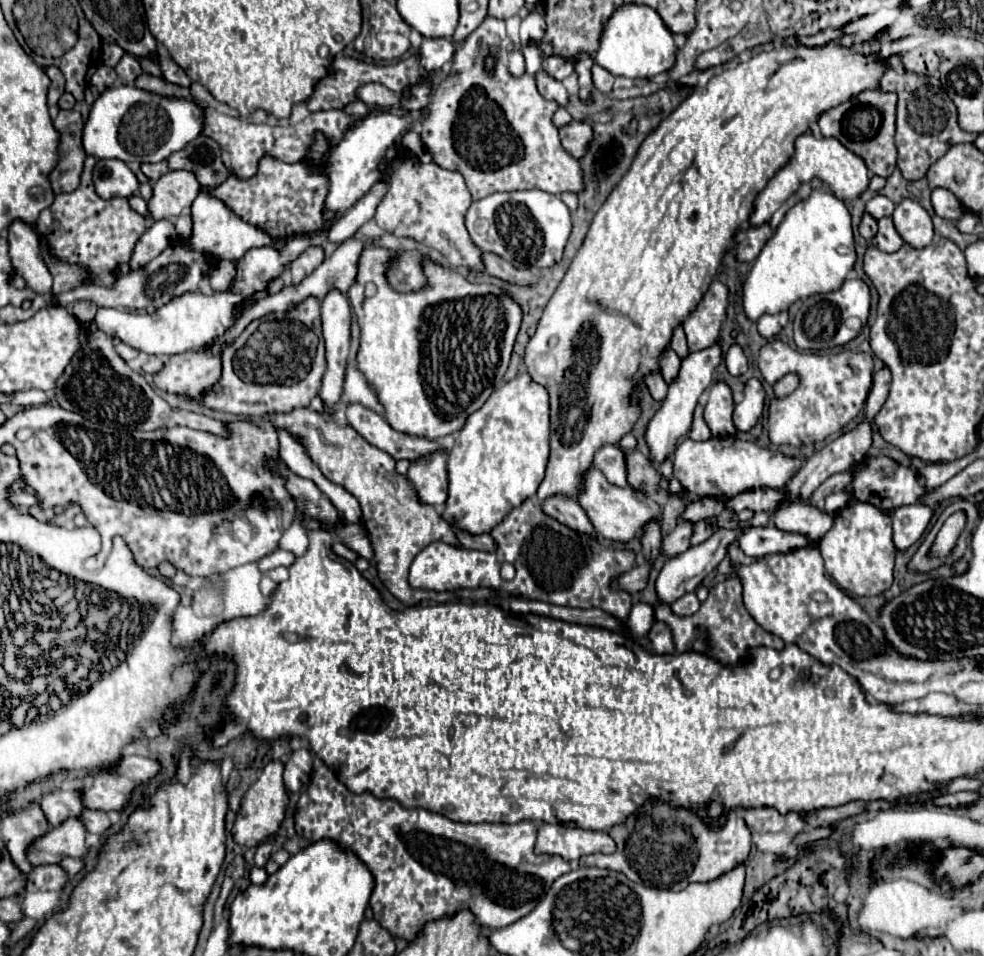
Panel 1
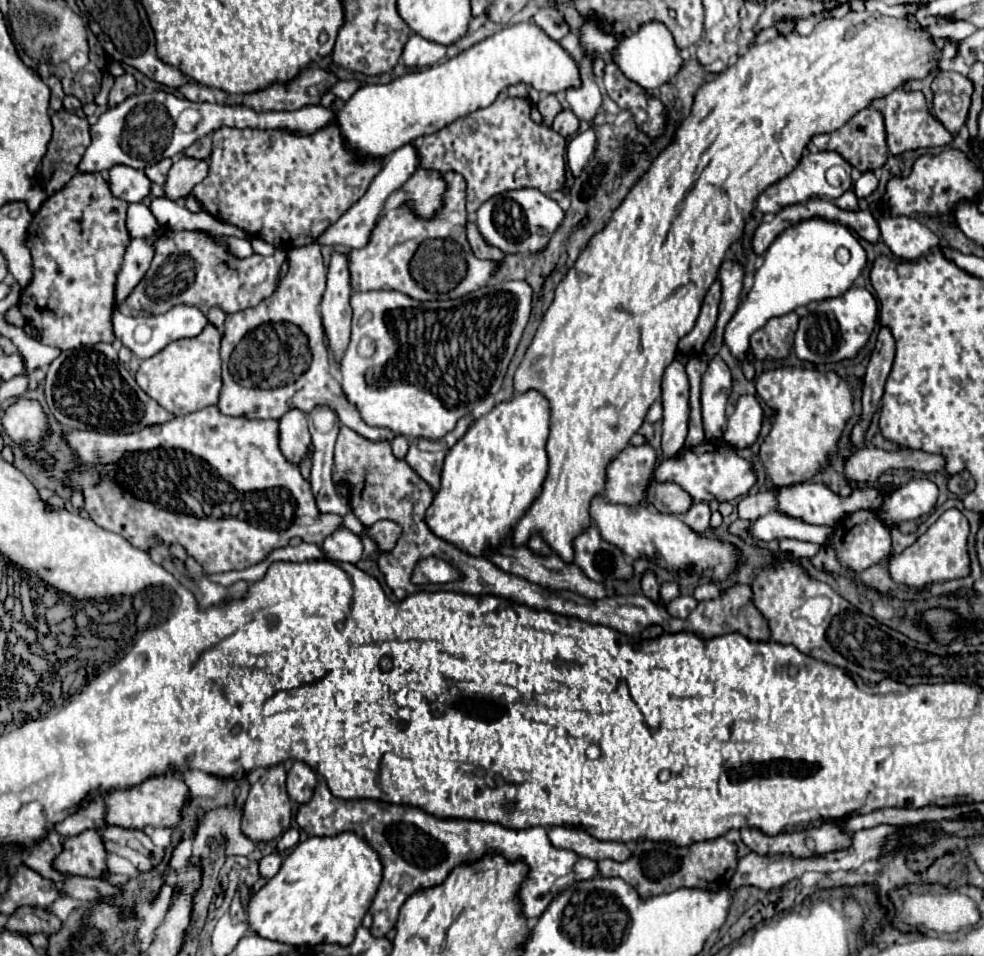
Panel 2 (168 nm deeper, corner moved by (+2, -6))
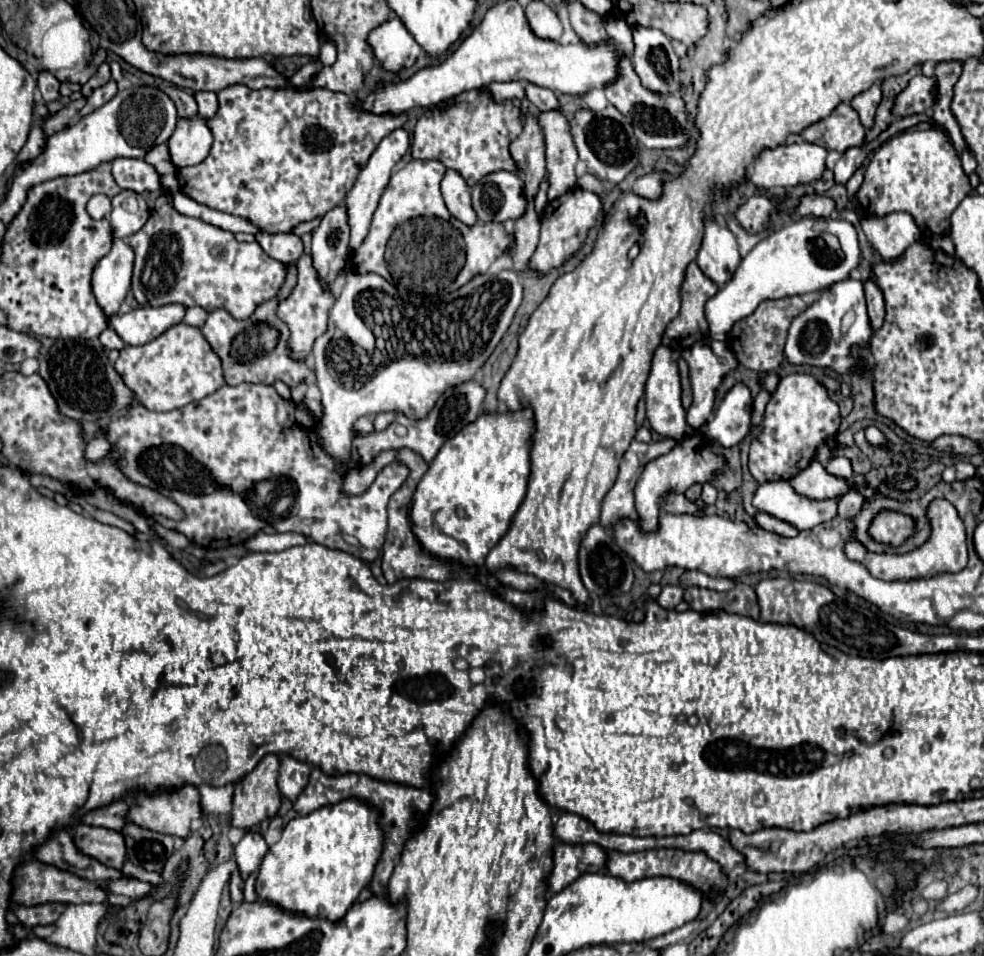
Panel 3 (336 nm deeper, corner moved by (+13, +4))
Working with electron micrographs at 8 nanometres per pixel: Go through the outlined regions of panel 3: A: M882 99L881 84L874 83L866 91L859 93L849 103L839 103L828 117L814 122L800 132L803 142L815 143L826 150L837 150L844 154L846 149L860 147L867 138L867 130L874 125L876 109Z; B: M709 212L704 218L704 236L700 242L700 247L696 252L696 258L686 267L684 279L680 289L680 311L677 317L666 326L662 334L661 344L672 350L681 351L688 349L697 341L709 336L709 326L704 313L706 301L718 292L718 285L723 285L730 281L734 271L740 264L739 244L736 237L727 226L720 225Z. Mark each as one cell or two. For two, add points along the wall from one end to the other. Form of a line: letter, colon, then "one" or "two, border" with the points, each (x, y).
A: two, border (850, 104), (857, 114), (859, 121), (867, 129)
B: two, border (693, 261), (704, 273), (717, 285)

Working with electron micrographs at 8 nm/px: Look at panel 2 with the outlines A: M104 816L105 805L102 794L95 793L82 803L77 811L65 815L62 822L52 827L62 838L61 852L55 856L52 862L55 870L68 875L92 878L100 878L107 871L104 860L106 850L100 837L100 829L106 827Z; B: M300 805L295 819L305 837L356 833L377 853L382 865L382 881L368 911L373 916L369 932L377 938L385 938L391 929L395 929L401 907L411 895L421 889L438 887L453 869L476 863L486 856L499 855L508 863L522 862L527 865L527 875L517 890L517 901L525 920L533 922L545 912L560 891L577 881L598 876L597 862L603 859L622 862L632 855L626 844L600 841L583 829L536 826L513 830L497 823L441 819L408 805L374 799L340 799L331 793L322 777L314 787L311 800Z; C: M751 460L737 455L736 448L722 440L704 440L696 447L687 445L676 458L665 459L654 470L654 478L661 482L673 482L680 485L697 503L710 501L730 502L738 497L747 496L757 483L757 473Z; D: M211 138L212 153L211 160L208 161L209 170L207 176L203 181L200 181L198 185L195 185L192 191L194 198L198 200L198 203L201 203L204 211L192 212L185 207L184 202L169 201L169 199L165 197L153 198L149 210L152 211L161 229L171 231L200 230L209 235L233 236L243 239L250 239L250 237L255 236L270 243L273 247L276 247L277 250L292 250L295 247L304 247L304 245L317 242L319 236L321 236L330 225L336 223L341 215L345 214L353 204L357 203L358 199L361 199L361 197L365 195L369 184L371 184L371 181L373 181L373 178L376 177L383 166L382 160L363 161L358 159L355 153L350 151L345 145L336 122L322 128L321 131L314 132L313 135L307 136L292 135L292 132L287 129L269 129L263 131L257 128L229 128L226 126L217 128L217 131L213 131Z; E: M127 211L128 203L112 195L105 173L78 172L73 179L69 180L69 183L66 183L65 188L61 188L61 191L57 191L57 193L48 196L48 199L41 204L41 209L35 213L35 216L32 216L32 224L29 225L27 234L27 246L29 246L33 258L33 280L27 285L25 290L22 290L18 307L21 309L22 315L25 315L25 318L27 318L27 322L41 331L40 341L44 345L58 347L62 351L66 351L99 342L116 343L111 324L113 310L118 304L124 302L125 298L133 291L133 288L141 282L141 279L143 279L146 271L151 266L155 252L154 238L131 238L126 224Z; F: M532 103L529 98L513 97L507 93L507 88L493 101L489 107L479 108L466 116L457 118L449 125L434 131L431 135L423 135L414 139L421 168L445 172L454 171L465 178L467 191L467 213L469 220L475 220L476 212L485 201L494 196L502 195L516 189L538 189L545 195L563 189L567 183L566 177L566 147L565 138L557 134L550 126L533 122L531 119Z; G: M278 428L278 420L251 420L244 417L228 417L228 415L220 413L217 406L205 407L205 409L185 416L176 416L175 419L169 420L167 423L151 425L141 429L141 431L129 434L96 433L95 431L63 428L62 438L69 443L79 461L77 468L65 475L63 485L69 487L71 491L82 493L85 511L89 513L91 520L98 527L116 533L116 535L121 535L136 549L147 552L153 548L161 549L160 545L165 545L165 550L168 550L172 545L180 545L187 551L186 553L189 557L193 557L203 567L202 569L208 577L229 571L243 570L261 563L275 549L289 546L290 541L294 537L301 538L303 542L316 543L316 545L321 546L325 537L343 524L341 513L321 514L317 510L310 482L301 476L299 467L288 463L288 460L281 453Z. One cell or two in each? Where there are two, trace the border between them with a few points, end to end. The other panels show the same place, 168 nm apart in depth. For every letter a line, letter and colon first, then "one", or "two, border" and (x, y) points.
A: two, border (99, 830), (86, 829), (79, 834), (62, 838)
B: two, border (547, 829), (547, 838), (554, 846), (572, 850), (579, 856), (591, 858), (596, 862)
C: one
D: two, border (204, 211), (241, 228), (250, 236)
E: two, border (132, 238), (128, 242), (121, 266), (116, 274), (114, 288), (114, 303), (116, 305)
F: one
G: one

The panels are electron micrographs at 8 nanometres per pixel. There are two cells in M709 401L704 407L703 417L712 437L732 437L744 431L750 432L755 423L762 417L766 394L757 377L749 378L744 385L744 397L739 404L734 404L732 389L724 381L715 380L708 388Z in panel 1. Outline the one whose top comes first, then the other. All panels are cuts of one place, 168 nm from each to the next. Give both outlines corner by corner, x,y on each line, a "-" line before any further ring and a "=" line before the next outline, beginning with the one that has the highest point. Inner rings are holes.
757,377
749,378
744,385
744,397
739,404
734,404
733,423
736,434
750,432
762,417
766,399
764,388
=
715,380
708,388
709,401
704,407
703,417
712,437
736,436
733,423
734,397
732,389
724,381

